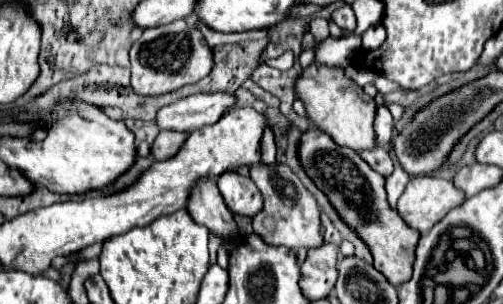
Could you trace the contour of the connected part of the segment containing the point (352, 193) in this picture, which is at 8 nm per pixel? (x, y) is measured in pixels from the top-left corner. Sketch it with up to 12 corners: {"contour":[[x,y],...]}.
{"contour":[[313,127],[297,145],[309,179],[399,287],[419,231],[391,209],[385,177]]}

